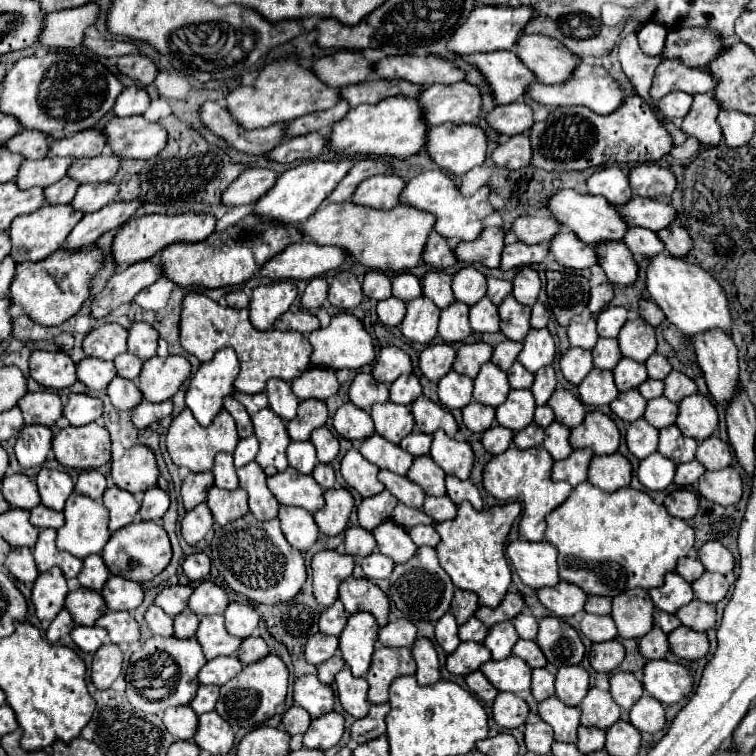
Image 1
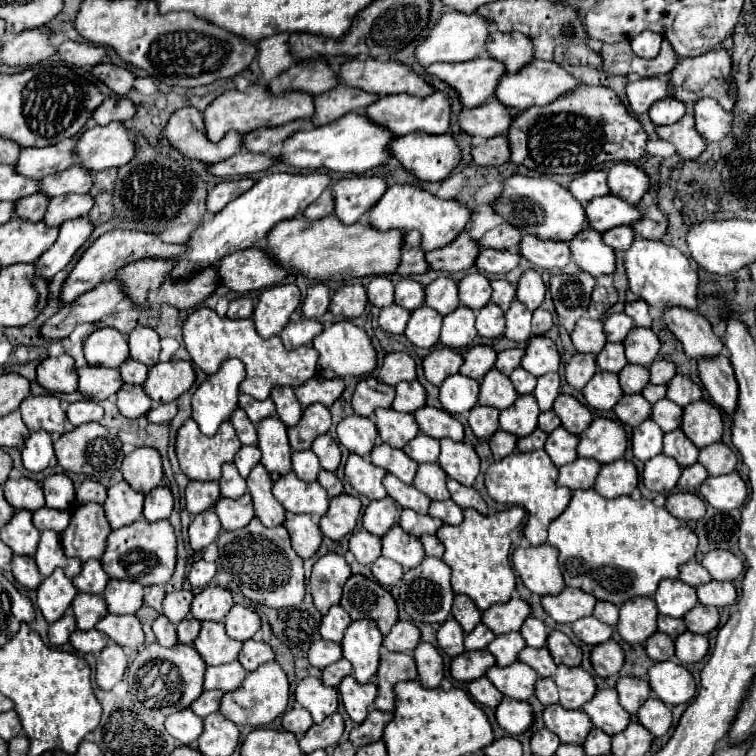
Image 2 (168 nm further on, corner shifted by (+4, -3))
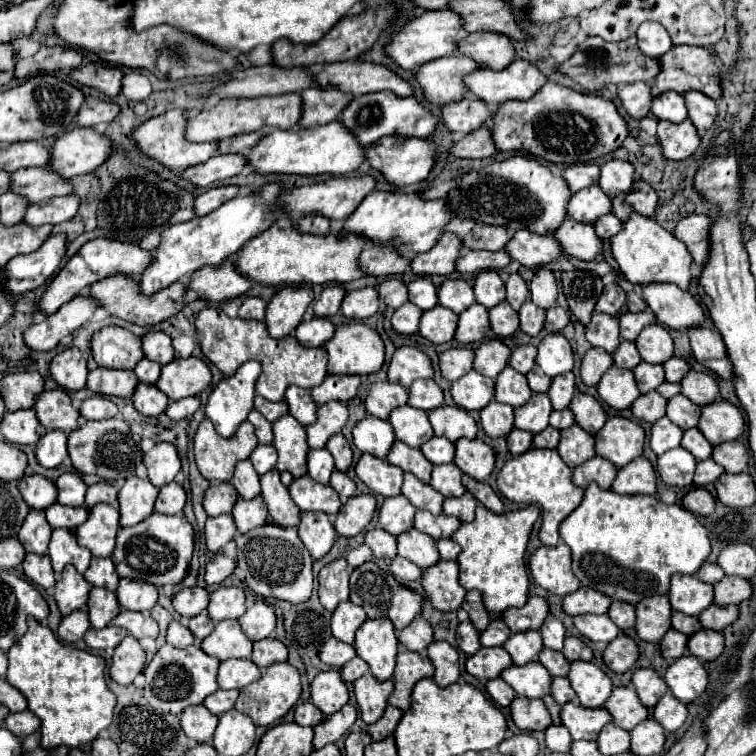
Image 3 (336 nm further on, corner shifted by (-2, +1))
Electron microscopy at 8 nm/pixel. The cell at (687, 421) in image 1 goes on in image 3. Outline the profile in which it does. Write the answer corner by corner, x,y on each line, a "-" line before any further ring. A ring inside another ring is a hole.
711,402
701,408
701,418
697,428
711,444
725,442
725,438
735,440
743,434
743,414
731,402

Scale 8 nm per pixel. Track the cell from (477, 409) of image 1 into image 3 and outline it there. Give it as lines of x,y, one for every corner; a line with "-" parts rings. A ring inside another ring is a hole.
491,400
481,410
481,426
483,426
485,434
491,438
507,436
513,430
513,408
509,404

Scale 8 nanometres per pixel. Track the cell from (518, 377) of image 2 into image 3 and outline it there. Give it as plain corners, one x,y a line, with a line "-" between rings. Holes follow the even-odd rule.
537,366
527,374
527,380
529,380
529,388
533,392
547,392
547,388
551,384
551,378
545,376
545,372
541,372
541,368
537,368

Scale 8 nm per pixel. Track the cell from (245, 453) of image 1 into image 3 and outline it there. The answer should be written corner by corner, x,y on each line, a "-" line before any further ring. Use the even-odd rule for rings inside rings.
259,444
259,446
251,452
249,460
253,462
257,474
261,476
261,474
269,472
271,468
275,468
275,462
277,462
277,450
275,450
271,444

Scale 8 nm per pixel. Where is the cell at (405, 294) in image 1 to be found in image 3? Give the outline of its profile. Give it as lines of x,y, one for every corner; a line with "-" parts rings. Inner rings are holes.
417,276
413,282
407,284
407,290
409,290
409,300
421,310
429,310
437,304
437,288
429,278

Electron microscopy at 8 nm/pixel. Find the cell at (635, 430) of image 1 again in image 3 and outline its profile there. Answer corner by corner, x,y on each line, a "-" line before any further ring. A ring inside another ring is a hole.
661,418
651,426
651,436
649,436
649,446
651,450
661,456
665,450
673,450
681,444
683,430
677,428
669,418

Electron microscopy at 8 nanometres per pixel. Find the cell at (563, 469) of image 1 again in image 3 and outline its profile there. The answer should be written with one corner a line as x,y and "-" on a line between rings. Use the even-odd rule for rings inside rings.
595,456
573,470
573,484
579,488
585,488
589,482
597,482
599,488
609,490
611,482
615,480
615,474
617,474
615,464
611,464
601,456

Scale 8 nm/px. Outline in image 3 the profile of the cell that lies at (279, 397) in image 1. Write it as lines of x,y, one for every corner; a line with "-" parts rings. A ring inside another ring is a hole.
289,386
285,392
285,402
289,404
289,412
293,418
297,418
303,426
313,424
317,420
317,404
309,396
309,390
299,386

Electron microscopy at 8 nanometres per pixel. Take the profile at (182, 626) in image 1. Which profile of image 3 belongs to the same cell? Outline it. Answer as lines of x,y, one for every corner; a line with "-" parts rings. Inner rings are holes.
201,612
189,620
189,630
193,632
195,640
201,642
213,630
213,620
207,616
207,612

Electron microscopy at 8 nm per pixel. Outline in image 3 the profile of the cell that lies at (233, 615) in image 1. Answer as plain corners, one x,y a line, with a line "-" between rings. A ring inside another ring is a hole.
255,602
247,612
239,618
241,630
249,636
249,640
267,638
275,628
275,612
265,602

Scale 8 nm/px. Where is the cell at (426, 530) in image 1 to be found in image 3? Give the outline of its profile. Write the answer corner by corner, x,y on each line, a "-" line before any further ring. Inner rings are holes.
451,538
437,540
437,548
439,548
439,554
441,554
443,560
455,560
457,554
459,554
459,550
461,550

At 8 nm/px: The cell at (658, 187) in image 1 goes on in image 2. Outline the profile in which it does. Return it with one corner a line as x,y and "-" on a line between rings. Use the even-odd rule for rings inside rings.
619,162
609,168
607,186
611,188
613,196
619,196
629,204
637,204
649,190
649,178
639,166
629,162

